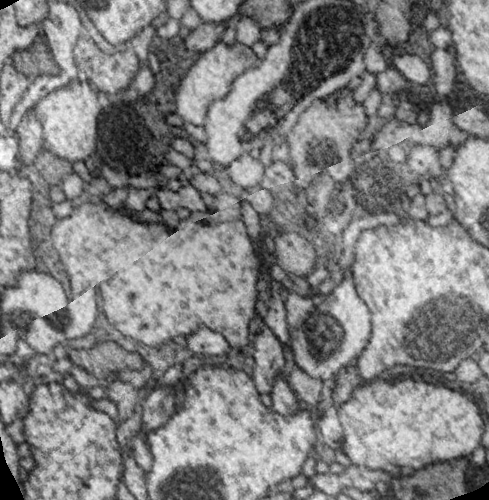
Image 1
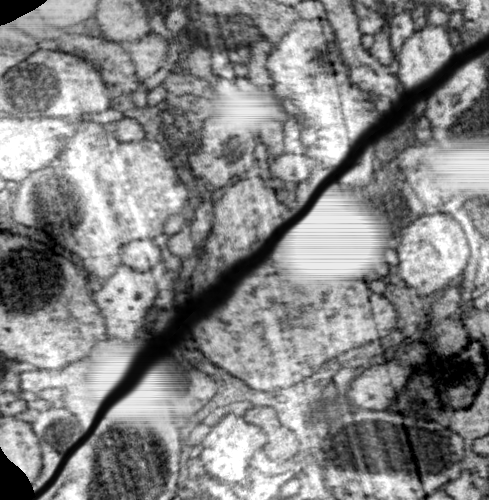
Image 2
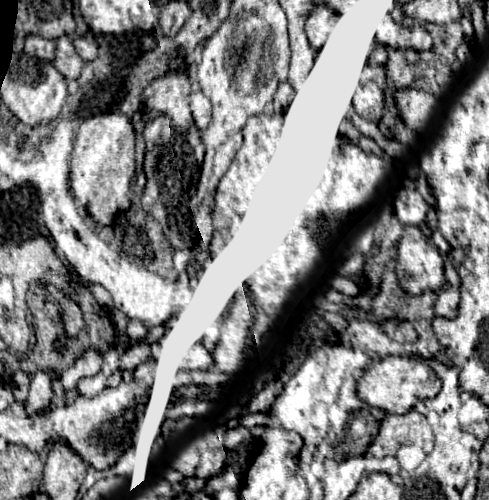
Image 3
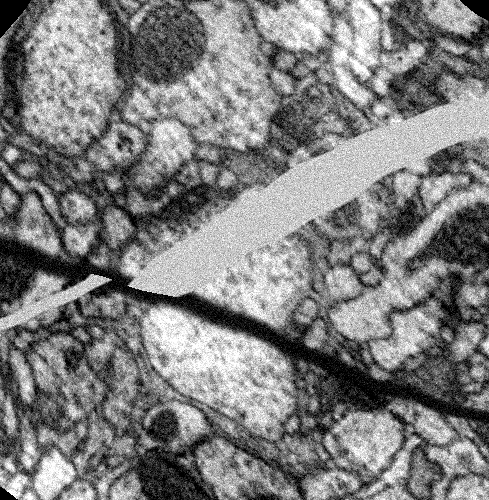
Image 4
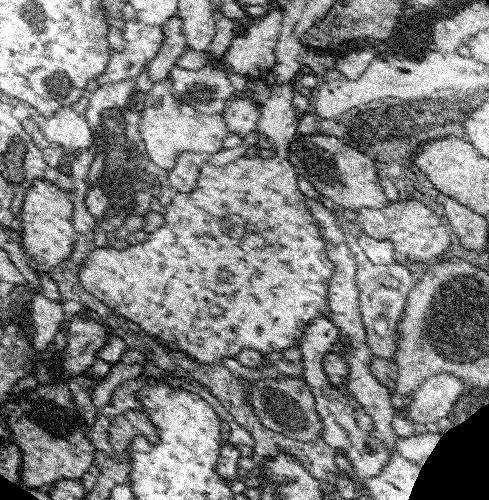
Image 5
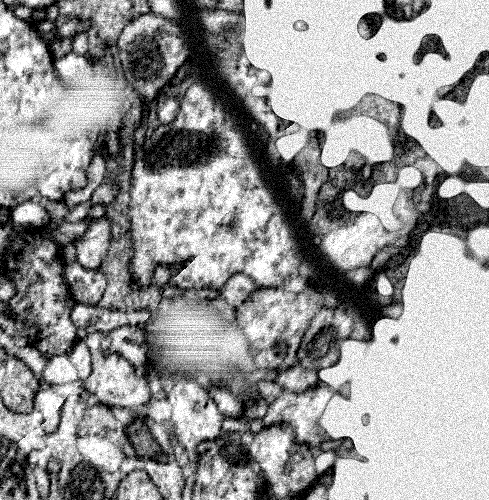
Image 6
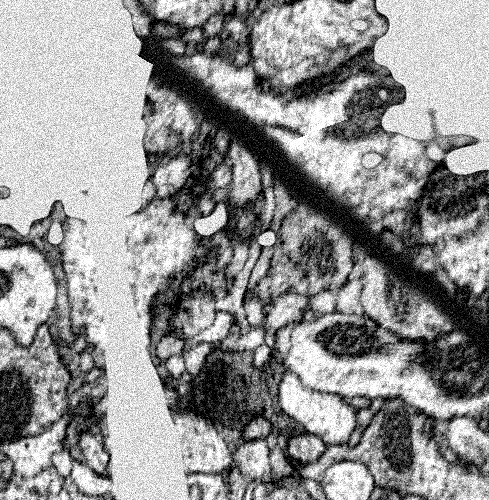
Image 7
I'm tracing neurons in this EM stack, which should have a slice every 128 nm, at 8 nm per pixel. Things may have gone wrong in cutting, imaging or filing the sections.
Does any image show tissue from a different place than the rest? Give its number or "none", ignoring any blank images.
none

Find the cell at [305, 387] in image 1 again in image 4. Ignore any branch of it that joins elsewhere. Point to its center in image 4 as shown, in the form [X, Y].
[81, 171]

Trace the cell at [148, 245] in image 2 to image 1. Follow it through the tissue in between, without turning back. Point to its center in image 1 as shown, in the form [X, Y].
[327, 332]

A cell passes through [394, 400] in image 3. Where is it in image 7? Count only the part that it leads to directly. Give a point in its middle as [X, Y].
[199, 447]

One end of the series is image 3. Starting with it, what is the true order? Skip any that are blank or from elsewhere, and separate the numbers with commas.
3, 6, 5, 2, 4, 1, 7

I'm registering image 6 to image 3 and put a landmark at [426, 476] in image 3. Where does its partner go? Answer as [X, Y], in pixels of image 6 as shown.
[84, 468]

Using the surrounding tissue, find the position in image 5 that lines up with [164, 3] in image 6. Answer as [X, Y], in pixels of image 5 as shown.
[331, 422]

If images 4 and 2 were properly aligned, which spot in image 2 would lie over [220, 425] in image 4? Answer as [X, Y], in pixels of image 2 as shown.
[358, 367]

